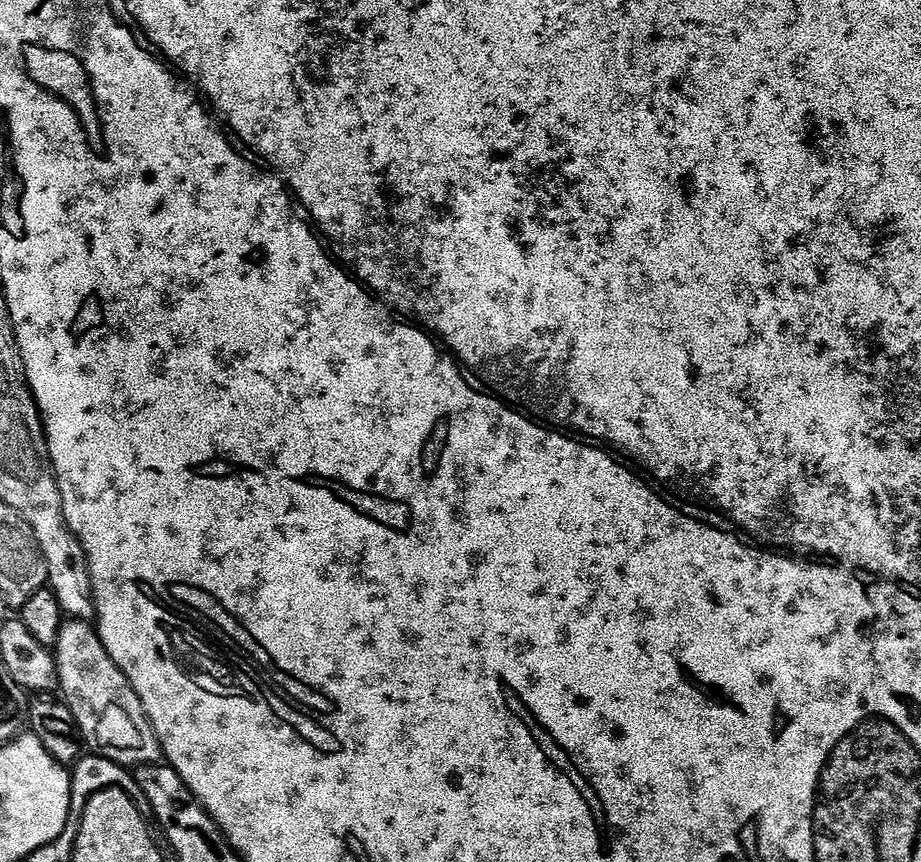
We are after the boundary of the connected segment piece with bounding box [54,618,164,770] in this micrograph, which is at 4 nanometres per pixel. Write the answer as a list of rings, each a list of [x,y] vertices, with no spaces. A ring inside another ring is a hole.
[[[65,619],[54,645],[54,655],[59,676],[59,689],[64,690],[63,703],[67,704],[74,714],[80,727],[81,737],[86,741],[87,747],[88,744],[92,747],[89,749],[95,750],[99,755],[129,770],[147,768],[164,760],[160,739],[154,734],[149,735],[148,716],[144,713],[138,694],[130,686],[126,674],[122,674],[122,670],[112,661],[110,654],[106,654],[106,646],[100,641],[99,631],[91,623],[84,620]],[[146,734],[149,735],[148,744],[144,744]]]

